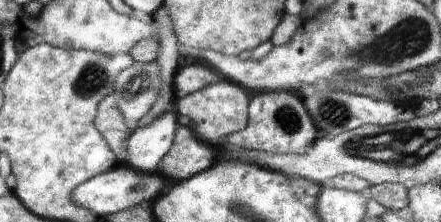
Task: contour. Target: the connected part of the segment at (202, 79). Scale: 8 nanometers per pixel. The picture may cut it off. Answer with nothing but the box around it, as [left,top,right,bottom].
[174,61,222,99]

